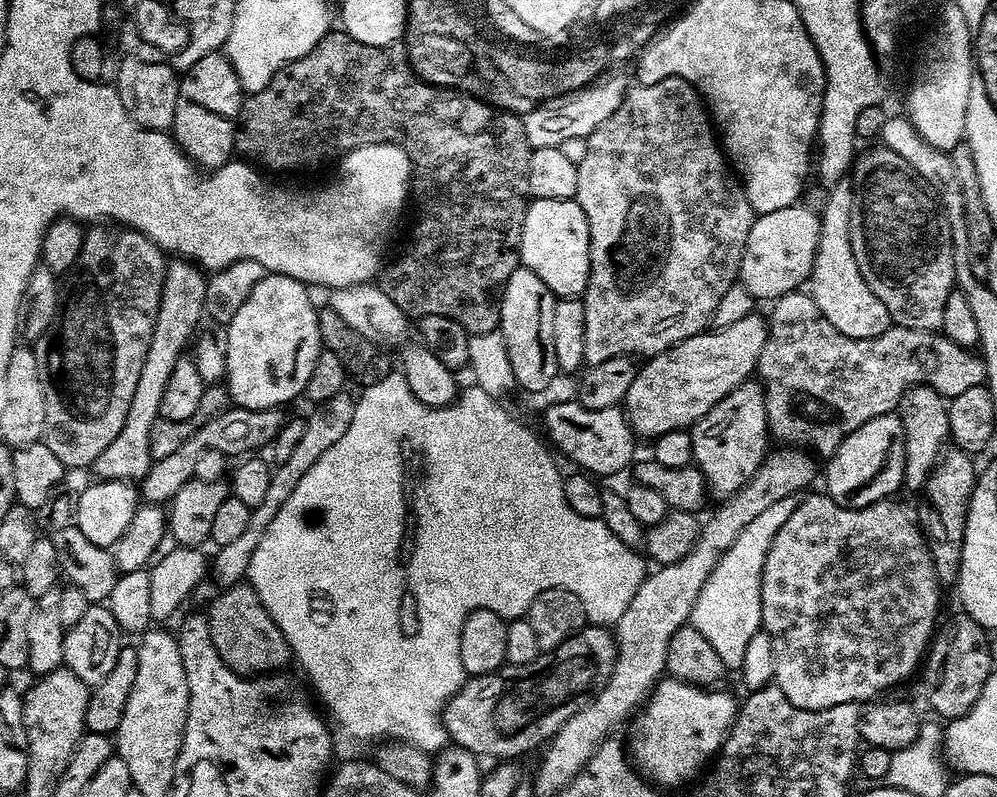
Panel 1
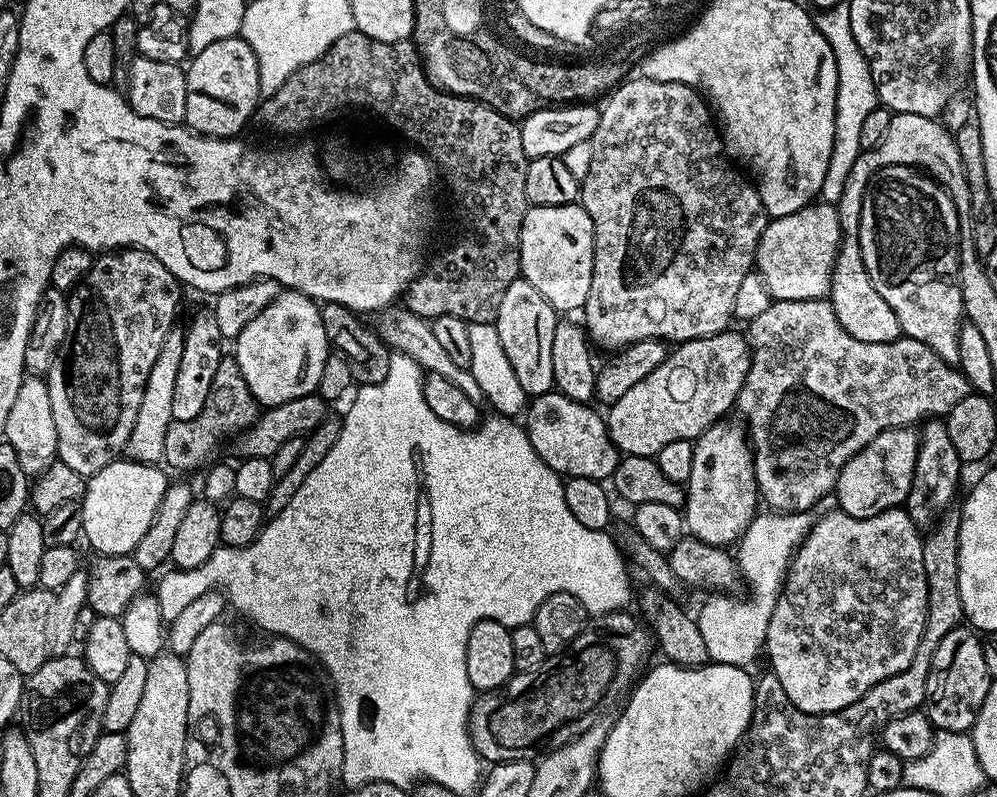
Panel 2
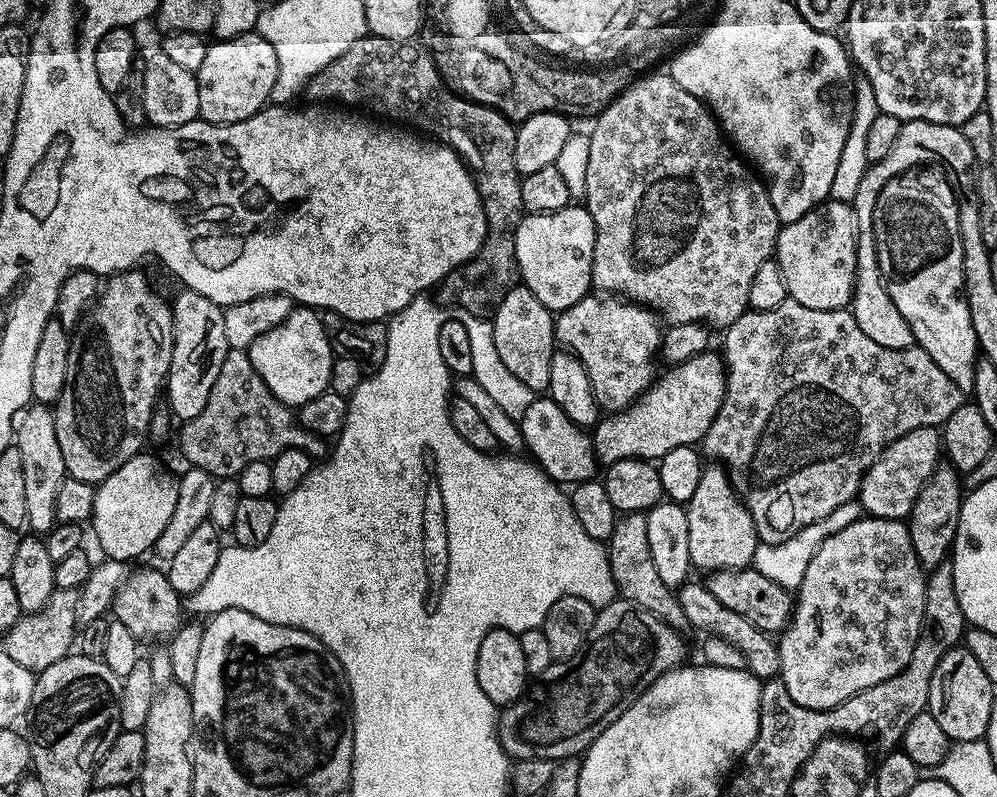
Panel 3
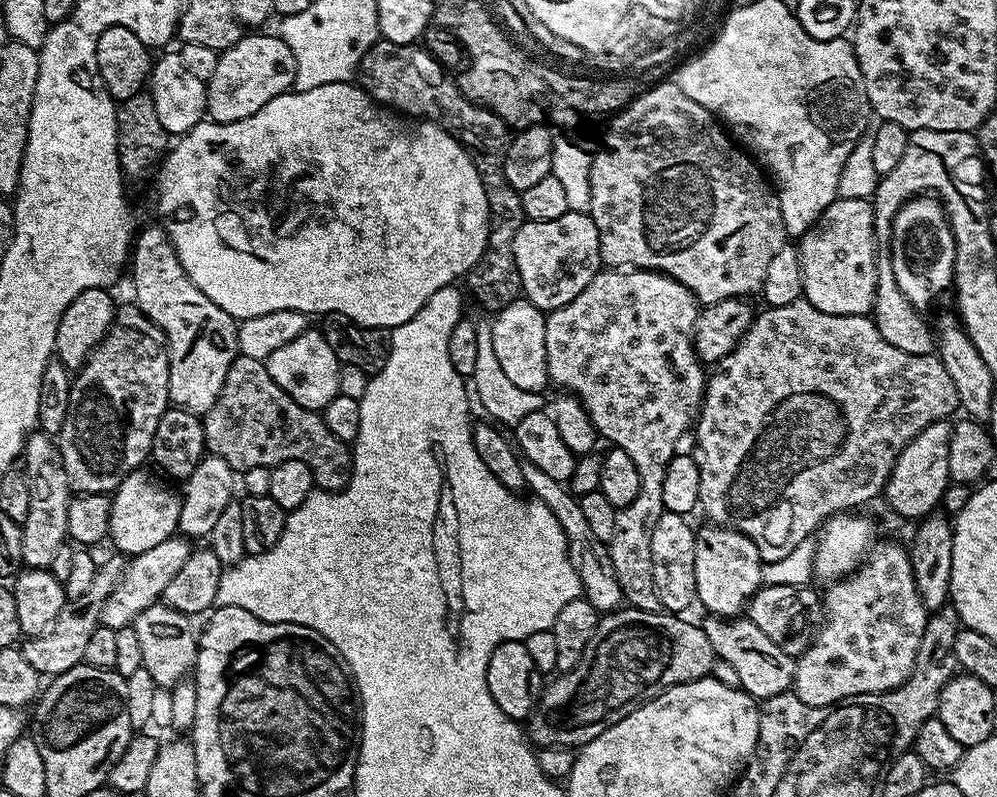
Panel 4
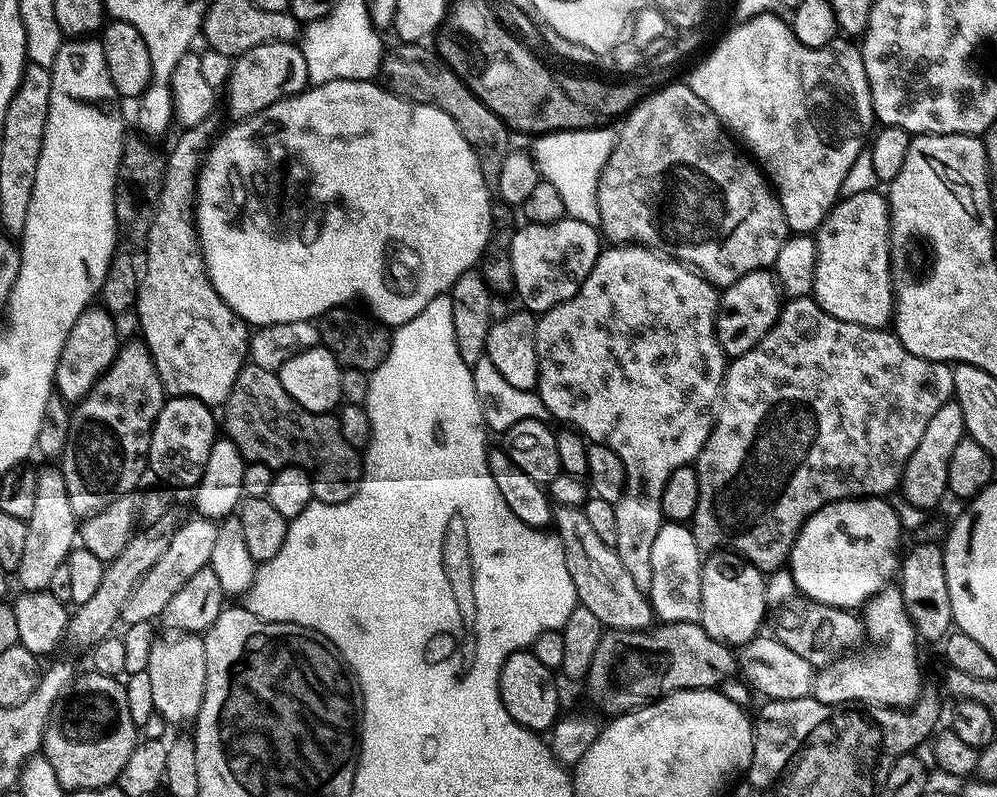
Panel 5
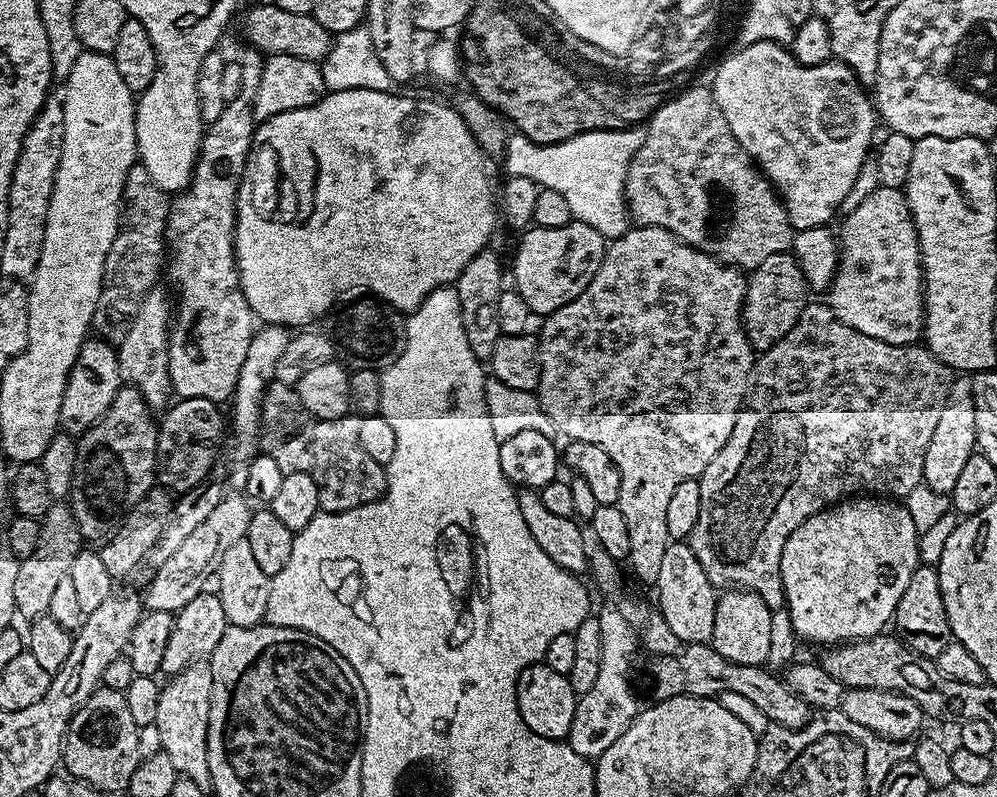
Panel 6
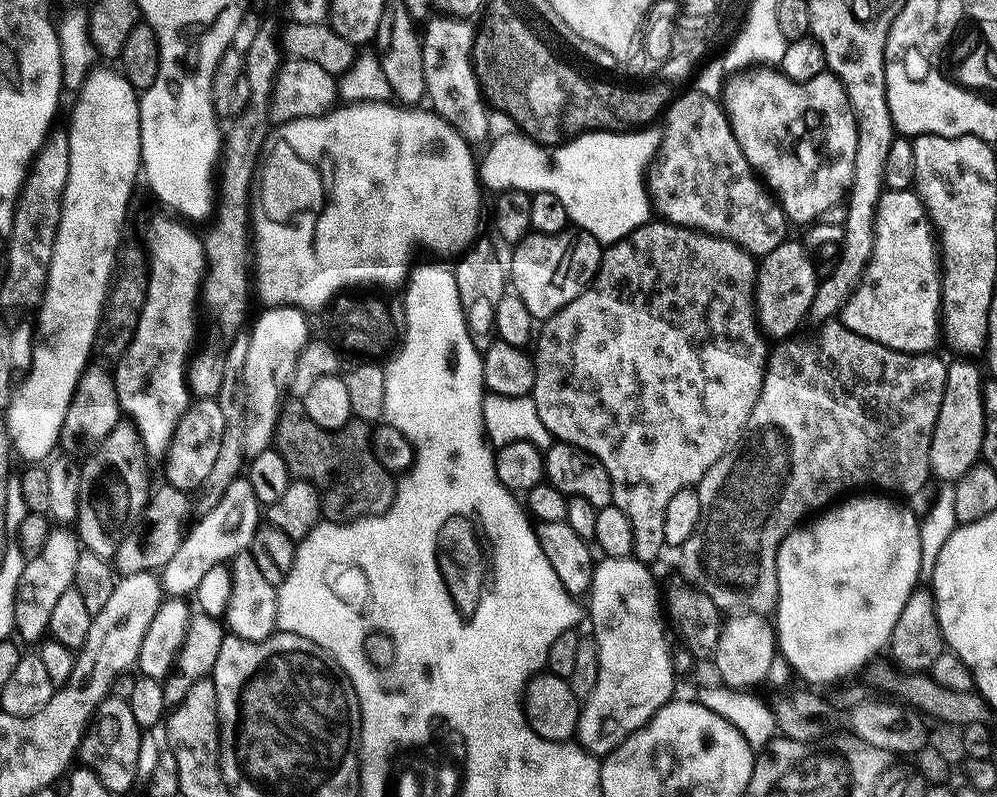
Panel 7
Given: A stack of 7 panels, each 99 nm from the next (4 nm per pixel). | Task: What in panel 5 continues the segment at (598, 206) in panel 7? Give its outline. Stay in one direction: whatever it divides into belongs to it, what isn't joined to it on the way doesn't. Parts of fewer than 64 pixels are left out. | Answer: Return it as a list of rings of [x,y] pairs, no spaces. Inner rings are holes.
[[[593,126],[580,132],[549,132],[535,137],[536,145],[530,148],[532,159],[540,168],[540,175],[555,186],[564,203],[564,211],[578,222],[596,226],[598,212],[598,184],[600,175],[616,145],[617,133],[608,128]]]

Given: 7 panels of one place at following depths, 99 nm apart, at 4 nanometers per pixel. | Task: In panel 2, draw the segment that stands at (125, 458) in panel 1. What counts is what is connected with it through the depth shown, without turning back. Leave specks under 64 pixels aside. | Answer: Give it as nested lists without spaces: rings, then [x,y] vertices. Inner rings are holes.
[[[173,326],[170,334],[166,334],[166,342],[162,342],[162,351],[154,361],[150,378],[146,378],[142,403],[138,406],[138,418],[134,418],[134,430],[130,430],[130,438],[123,450],[123,455],[135,463],[159,465],[166,454],[166,430],[170,430],[173,421],[174,385],[177,383],[178,370],[181,369],[183,346],[184,332]]]

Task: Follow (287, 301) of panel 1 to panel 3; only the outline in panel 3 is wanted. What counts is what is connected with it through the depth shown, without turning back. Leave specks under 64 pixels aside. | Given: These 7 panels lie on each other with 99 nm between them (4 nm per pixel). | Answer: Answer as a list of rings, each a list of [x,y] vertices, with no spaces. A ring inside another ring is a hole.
[[[307,306],[293,307],[292,312],[278,326],[266,330],[246,350],[254,370],[262,374],[262,382],[283,404],[301,406],[323,392],[329,391],[334,345],[320,320],[320,312]]]

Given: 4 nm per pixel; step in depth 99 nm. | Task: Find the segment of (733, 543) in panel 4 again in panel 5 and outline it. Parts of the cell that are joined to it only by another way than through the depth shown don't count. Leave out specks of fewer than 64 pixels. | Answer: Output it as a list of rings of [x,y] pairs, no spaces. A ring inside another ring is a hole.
[[[712,554],[703,561],[699,623],[718,642],[729,646],[750,643],[761,635],[770,589],[765,573],[735,554]]]

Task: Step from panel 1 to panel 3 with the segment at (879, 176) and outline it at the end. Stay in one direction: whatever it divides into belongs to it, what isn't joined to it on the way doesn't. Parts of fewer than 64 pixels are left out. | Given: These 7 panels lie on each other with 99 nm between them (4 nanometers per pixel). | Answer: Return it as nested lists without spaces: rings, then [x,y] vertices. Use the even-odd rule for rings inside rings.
[[[913,170],[902,176],[893,176],[892,180],[878,194],[878,202],[874,206],[874,242],[878,250],[878,266],[884,275],[884,285],[894,306],[898,306],[898,314],[902,314],[902,318],[906,318],[912,331],[915,347],[926,350],[926,354],[930,354],[930,358],[934,358],[934,362],[938,362],[938,367],[949,376],[950,382],[954,382],[954,386],[958,386],[958,390],[962,390],[965,394],[971,393],[974,386],[975,368],[981,350],[976,337],[976,327],[970,314],[970,306],[964,293],[964,235],[960,233],[960,206],[951,183],[936,170]]]

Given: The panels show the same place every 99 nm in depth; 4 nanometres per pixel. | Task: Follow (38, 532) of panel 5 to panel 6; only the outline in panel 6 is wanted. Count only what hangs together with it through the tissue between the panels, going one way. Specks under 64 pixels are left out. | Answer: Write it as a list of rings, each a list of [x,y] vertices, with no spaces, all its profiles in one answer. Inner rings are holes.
[[[64,502],[53,503],[40,520],[40,537],[34,554],[19,561],[14,574],[14,606],[19,615],[25,616],[25,621],[31,622],[37,616],[47,613],[54,589],[62,578],[68,576],[70,565],[74,562],[74,554],[78,554],[81,547],[80,527],[76,524],[71,507]]]

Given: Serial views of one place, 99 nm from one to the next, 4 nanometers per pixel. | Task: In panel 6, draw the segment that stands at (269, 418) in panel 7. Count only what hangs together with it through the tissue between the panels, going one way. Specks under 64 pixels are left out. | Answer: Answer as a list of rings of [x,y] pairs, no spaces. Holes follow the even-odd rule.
[[[264,326],[252,337],[250,348],[243,359],[242,368],[238,373],[236,389],[230,400],[232,406],[232,460],[228,470],[228,484],[233,489],[243,490],[246,486],[246,477],[250,471],[250,462],[260,452],[260,405],[264,398],[264,391],[273,383],[278,358],[286,348],[290,335],[289,329],[284,326]]]

